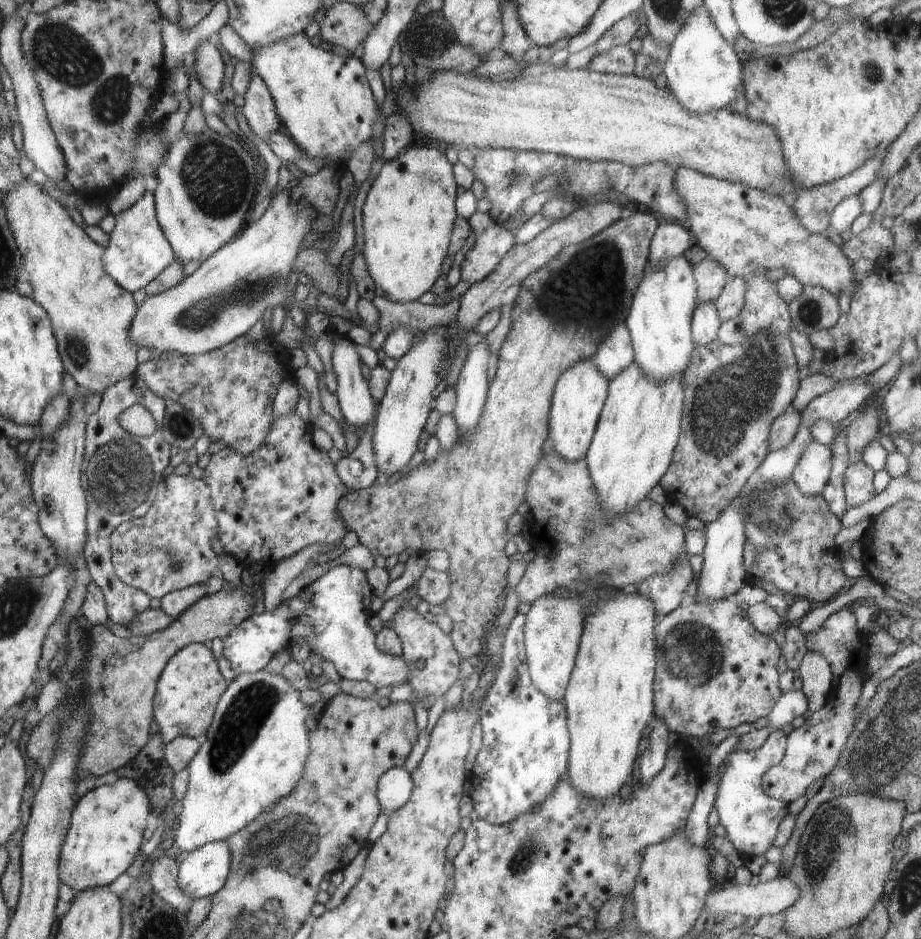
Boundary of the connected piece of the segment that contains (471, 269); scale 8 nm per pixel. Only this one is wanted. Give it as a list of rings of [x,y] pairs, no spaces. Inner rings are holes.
[[[476,211],[468,219],[468,222],[471,226],[471,233],[474,234],[474,243],[464,256],[460,266],[460,274],[461,280],[466,280],[470,286],[484,280],[497,267],[506,252],[514,245],[514,232],[507,231],[495,223],[488,213],[479,211]]]

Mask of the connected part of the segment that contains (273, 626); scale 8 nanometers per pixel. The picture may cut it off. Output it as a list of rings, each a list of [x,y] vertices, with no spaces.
[[[346,565],[334,566],[313,583],[303,588],[295,597],[282,601],[273,612],[265,611],[264,614],[252,614],[238,628],[229,632],[223,639],[223,655],[230,662],[236,674],[255,673],[264,669],[270,659],[296,644],[298,638],[304,638],[312,652],[320,653],[324,659],[333,662],[342,679],[361,681],[366,680],[377,689],[382,686],[400,686],[406,683],[411,675],[407,662],[403,656],[394,656],[382,652],[375,641],[375,633],[370,629],[368,620],[372,612],[370,602],[374,597],[372,587],[368,584],[367,576],[363,570]]]

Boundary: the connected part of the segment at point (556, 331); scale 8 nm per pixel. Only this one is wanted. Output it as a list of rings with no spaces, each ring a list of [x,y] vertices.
[[[627,212],[615,223],[597,232],[594,236],[578,244],[563,248],[546,266],[529,274],[521,283],[518,296],[513,302],[513,308],[510,310],[511,327],[495,359],[495,363],[497,364],[496,375],[492,382],[489,383],[486,400],[473,435],[469,439],[462,439],[459,434],[458,440],[450,450],[440,449],[431,461],[424,461],[422,464],[409,470],[407,474],[399,475],[386,484],[379,485],[374,483],[372,486],[362,490],[346,490],[338,501],[338,516],[343,520],[344,526],[348,531],[353,530],[356,532],[359,543],[368,548],[372,556],[384,556],[384,558],[388,558],[392,555],[399,556],[401,549],[420,550],[420,548],[425,551],[432,549],[445,550],[449,554],[451,565],[446,573],[451,580],[451,591],[450,596],[443,602],[443,607],[445,614],[452,619],[453,629],[449,635],[461,656],[461,660],[466,660],[470,656],[479,655],[484,652],[484,638],[487,629],[496,620],[496,616],[500,611],[502,598],[507,586],[507,572],[511,563],[510,553],[508,552],[510,538],[507,534],[507,520],[514,513],[523,511],[525,488],[529,481],[530,473],[533,472],[533,468],[537,465],[545,442],[549,438],[549,410],[556,381],[569,366],[572,366],[579,360],[593,358],[593,354],[596,352],[598,345],[605,339],[605,336],[609,335],[618,323],[625,322],[630,303],[636,292],[636,287],[642,278],[646,265],[649,264],[649,246],[658,225],[658,216],[654,213]]]

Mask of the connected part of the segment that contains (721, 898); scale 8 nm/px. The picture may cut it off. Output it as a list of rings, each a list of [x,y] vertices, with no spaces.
[[[773,876],[772,879],[763,879],[760,883],[752,886],[749,884],[739,885],[731,880],[725,881],[725,886],[718,887],[713,891],[713,888],[708,896],[705,898],[705,905],[708,906],[710,914],[715,914],[717,918],[724,919],[728,915],[738,913],[745,917],[754,917],[759,919],[764,915],[777,915],[783,913],[787,908],[790,908],[800,896],[800,889],[797,884],[794,884],[793,880],[790,880],[788,876]]]

